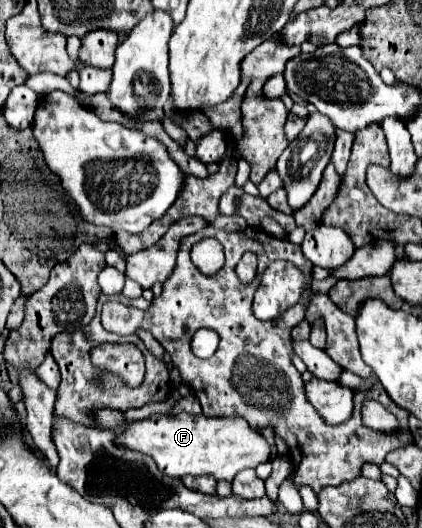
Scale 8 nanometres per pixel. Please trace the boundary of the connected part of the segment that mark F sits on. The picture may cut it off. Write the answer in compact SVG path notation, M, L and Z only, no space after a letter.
M95 411L95 425L101 429L115 429L125 425L125 433L115 437L119 445L153 457L159 471L171 477L183 475L213 475L217 481L231 481L243 469L255 469L271 461L273 449L261 433L249 427L243 417L205 417L205 415L151 415L143 421L127 423L121 411Z

